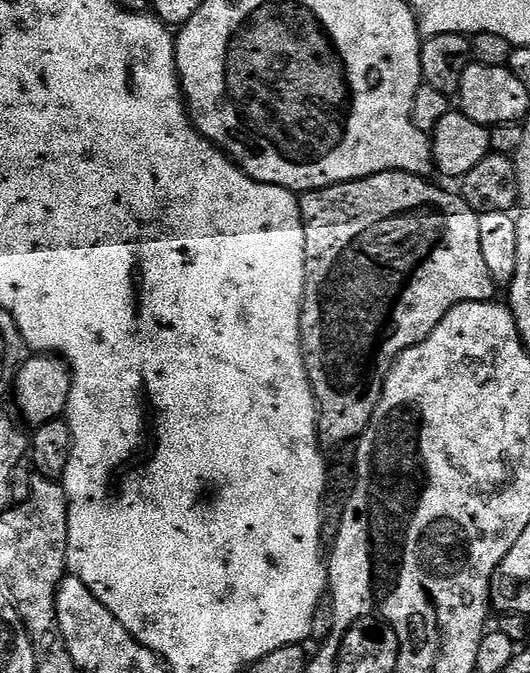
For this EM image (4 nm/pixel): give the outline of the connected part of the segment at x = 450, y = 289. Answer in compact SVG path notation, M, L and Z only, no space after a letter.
M383 172L299 197L306 254L300 349L316 399L321 445L359 441L399 356L426 339L454 306L492 300L498 292L482 259L478 213L455 191L435 188L432 182L409 172Z

